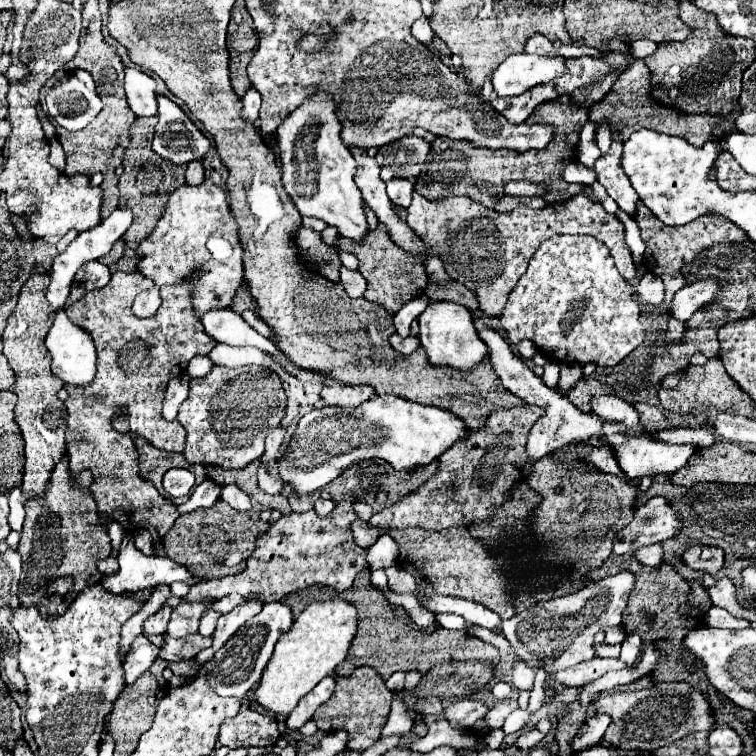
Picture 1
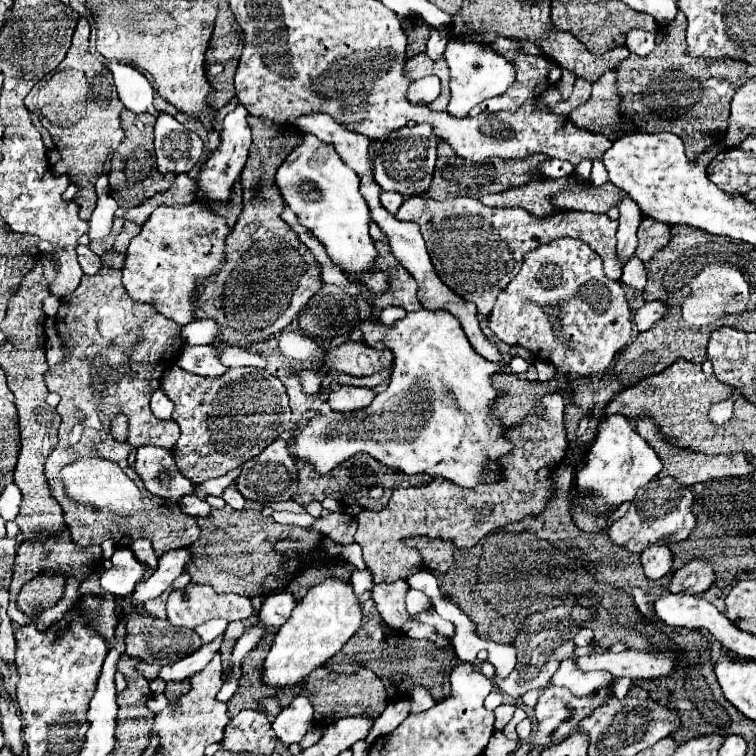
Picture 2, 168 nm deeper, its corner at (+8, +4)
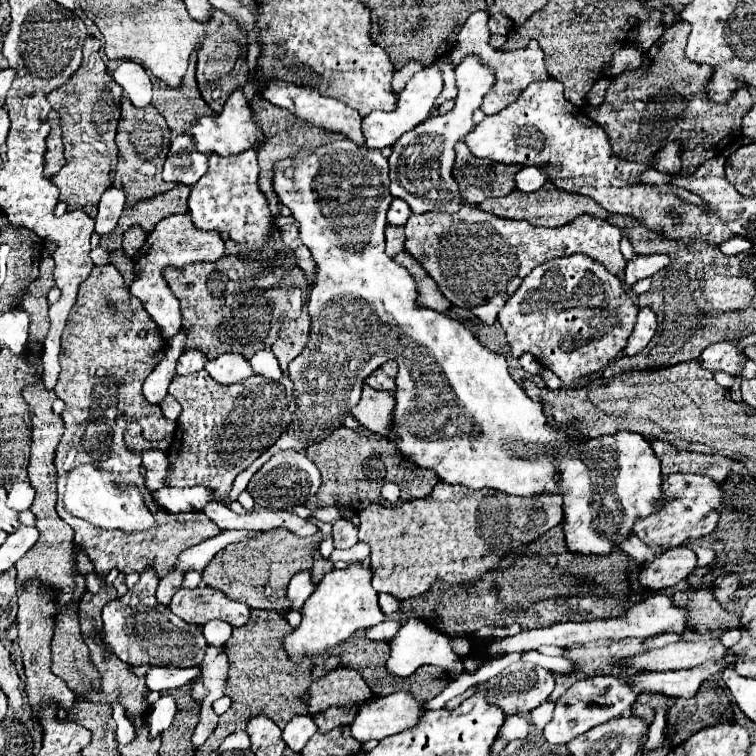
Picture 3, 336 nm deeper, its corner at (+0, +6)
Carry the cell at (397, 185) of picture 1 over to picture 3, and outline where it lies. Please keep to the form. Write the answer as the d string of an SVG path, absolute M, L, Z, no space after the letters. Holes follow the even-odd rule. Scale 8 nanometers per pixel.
M395 198L395 200L391 202L389 212L387 212L387 220L389 220L389 224L391 224L391 226L403 226L403 224L407 222L409 216L411 216L411 208L409 208L403 200Z

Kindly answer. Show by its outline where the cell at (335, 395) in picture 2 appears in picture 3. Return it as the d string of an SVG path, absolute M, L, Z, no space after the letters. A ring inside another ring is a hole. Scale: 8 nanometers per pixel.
M369 384L363 386L363 394L359 404L353 408L353 416L359 420L361 426L375 432L377 436L393 440L393 408L395 396L389 392L377 392Z

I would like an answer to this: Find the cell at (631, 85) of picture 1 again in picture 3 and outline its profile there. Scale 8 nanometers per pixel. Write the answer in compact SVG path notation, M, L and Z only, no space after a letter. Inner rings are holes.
M601 78L599 82L595 82L595 86L589 90L587 94L587 102L591 106L601 106L603 100L605 100L605 92L609 88L609 78Z

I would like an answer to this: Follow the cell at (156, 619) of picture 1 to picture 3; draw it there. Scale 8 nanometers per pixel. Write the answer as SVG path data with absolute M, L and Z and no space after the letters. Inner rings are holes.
M171 572L165 578L161 578L157 586L157 600L167 606L171 602L171 596L177 592L177 588L181 588L181 580L183 580L181 572Z

